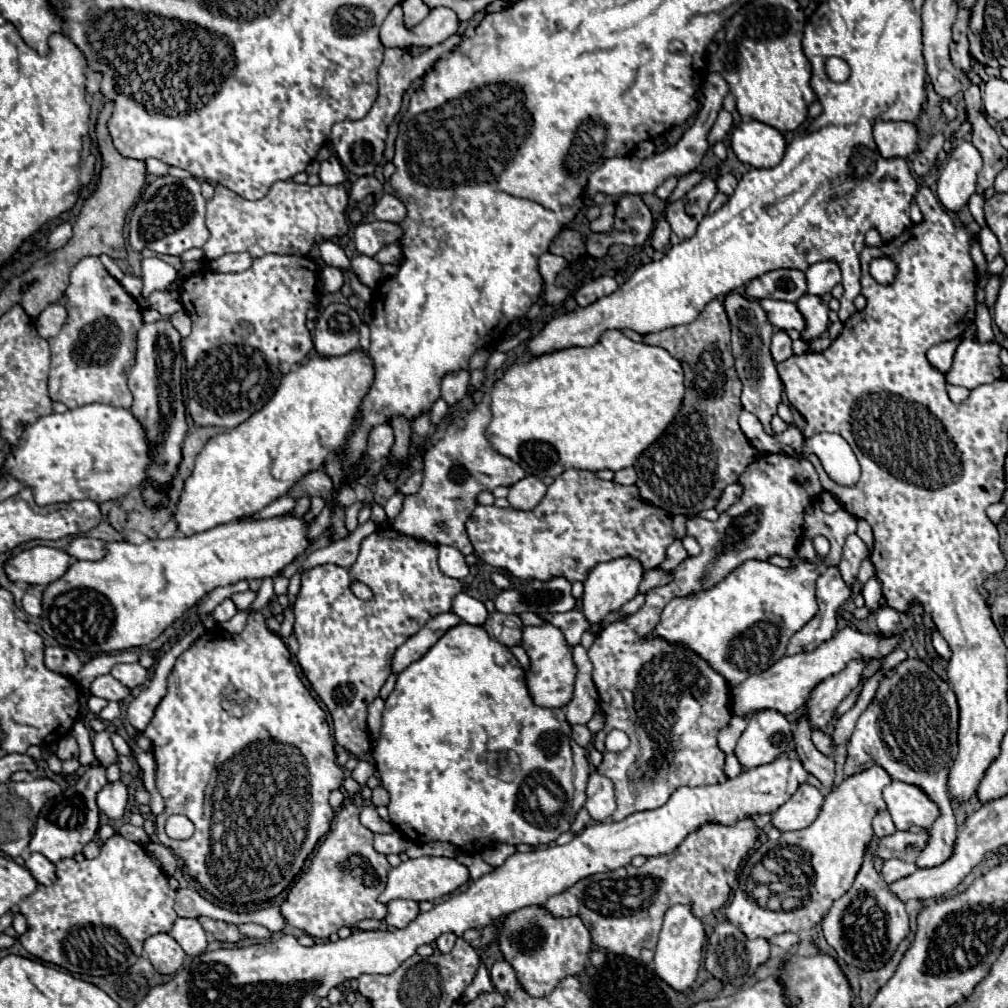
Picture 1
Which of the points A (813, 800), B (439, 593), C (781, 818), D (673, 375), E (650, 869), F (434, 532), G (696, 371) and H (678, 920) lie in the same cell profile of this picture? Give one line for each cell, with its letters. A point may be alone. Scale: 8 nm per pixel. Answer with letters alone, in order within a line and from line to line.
A C
B
D
E
F
G
H

